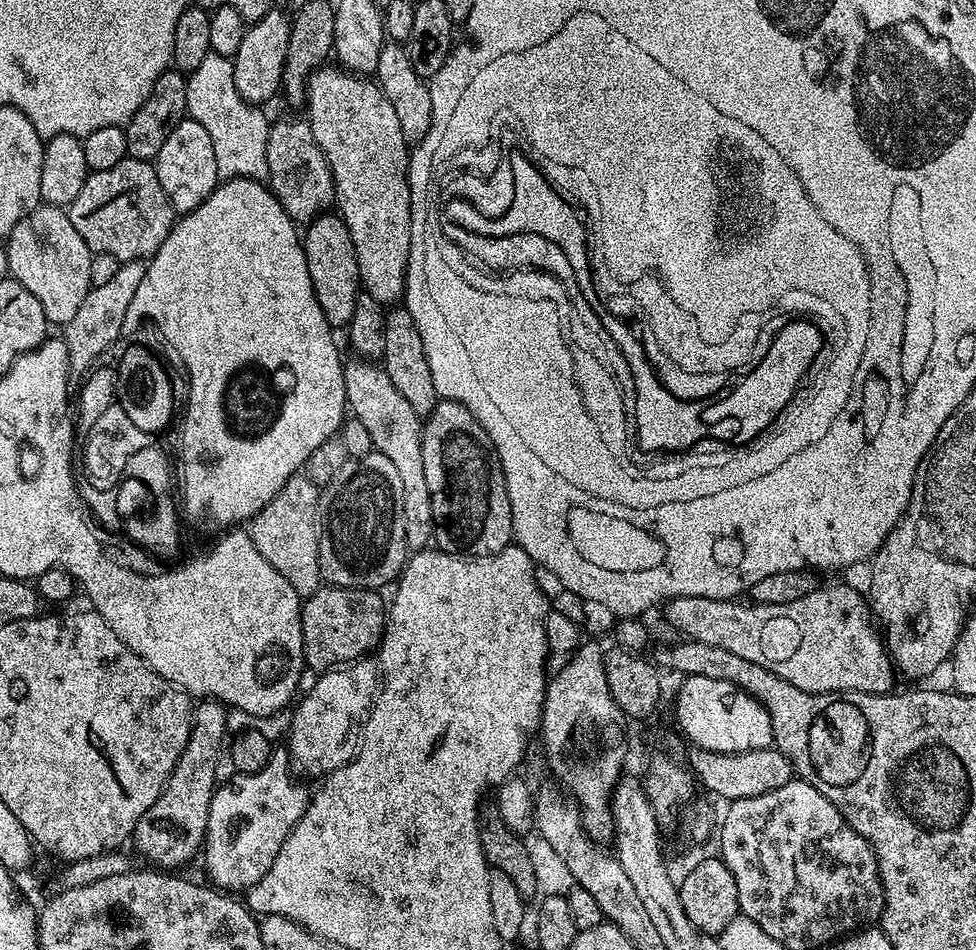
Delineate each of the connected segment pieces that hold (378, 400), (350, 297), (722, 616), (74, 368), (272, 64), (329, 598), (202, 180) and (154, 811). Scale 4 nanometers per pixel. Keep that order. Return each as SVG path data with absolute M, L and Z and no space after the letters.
M363 358L349 359L344 366L344 385L351 415L366 426L373 439L373 449L386 454L386 458L390 458L390 463L398 469L398 479L402 481L402 518L409 549L429 547L434 533L430 486L426 486L426 470L422 470L421 416L410 402L406 402L406 398L402 398L402 394L398 394L398 386L390 382L379 363Z
M325 214L316 217L303 229L302 243L306 254L306 266L310 270L310 282L326 314L326 322L333 329L347 329L350 318L354 318L354 306L361 294L358 258L354 254L354 242L350 242L350 230L339 214Z
M832 584L829 588L818 586L810 594L806 594L794 602L786 602L785 604L754 604L748 602L745 603L746 606L743 608L742 605L736 603L737 601L735 599L711 600L710 598L679 596L678 598L667 601L663 605L662 611L664 611L665 618L668 619L669 626L677 628L681 632L679 634L681 637L697 640L698 642L706 642L710 646L722 646L722 650L730 650L732 653L738 654L741 658L746 658L750 662L758 662L758 666L766 666L766 670L778 674L778 678L790 682L794 686L798 686L798 690L806 690L807 692L879 692L881 694L888 694L893 691L892 683L898 680L898 676L894 671L892 657L888 654L884 637L874 623L872 610L869 608L865 593L861 589L859 592L858 589L851 588L848 584Z
M125 260L120 265L118 274L110 278L110 282L97 288L89 288L82 306L78 306L78 314L63 325L62 339L68 351L68 367L73 373L87 373L100 360L102 350L110 347L114 341L121 339L124 323L131 313L138 290L144 282L144 260Z
M273 10L267 12L262 19L249 23L244 30L242 46L238 46L238 54L231 57L233 64L234 85L238 94L248 104L264 106L272 95L281 91L284 83L284 67L286 66L286 46L290 42L290 26L292 25L287 11Z
M322 586L303 601L300 625L304 639L304 663L313 673L338 668L369 655L379 645L386 623L386 600L371 588Z
M186 118L166 138L162 150L158 150L154 161L158 174L158 182L162 182L162 190L166 190L166 198L177 213L193 212L216 189L218 183L217 163L214 160L213 143L205 127L198 121Z
M204 698L192 709L192 729L186 742L186 750L178 758L170 778L164 783L160 797L142 814L136 824L134 841L136 848L149 860L149 865L160 870L180 870L192 855L204 846L204 835L208 829L208 815L212 795L218 787L216 771L218 758L225 755L228 708L219 700Z

